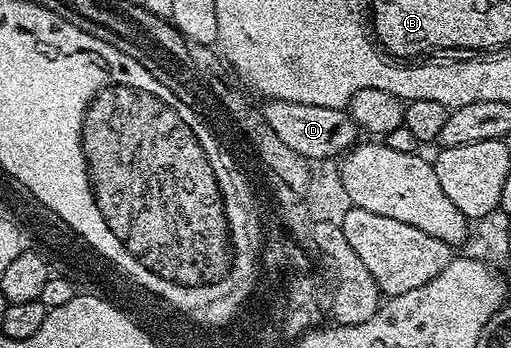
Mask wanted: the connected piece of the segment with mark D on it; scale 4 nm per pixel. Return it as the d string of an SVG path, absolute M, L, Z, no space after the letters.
M265 100L262 105L262 116L265 123L272 128L274 135L286 143L286 147L298 151L298 155L311 160L343 158L349 149L357 144L362 130L351 114L344 109L314 107L310 103L290 103L289 101Z

